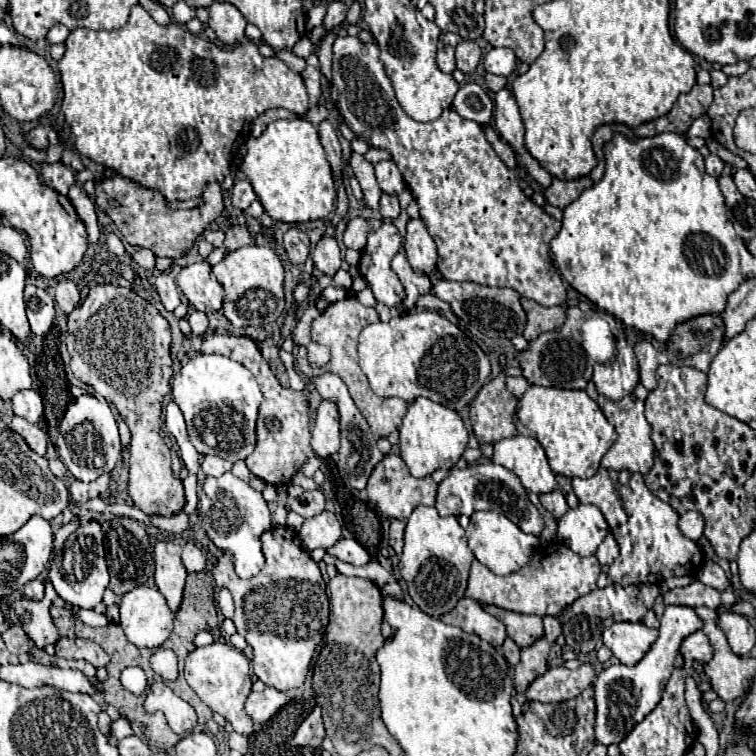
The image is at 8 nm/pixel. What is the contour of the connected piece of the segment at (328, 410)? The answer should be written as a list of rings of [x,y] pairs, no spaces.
[[[321,401],[317,409],[311,449],[319,459],[327,459],[339,451],[339,415],[337,407],[329,401]]]

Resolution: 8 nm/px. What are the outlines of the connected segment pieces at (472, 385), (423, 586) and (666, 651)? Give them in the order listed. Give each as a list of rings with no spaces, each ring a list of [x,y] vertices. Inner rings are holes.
[[[413,311],[413,313],[403,313],[387,323],[379,321],[367,325],[359,335],[357,353],[359,353],[359,365],[367,375],[375,395],[399,397],[407,403],[413,403],[417,397],[427,397],[457,413],[463,411],[475,399],[475,395],[491,375],[491,363],[489,357],[483,353],[483,349],[477,343],[469,341],[465,333],[457,325],[453,325],[447,317],[443,317],[439,311],[421,311],[421,313]]]
[[[417,507],[411,513],[405,527],[405,547],[399,557],[399,575],[405,579],[409,595],[421,611],[431,617],[451,611],[465,597],[473,559],[467,535],[453,515],[441,517],[435,507]]]
[[[667,605],[665,613],[661,617],[661,627],[659,627],[659,639],[655,641],[655,645],[649,649],[649,653],[633,667],[627,665],[611,665],[607,669],[603,669],[595,683],[595,703],[597,703],[597,723],[595,723],[595,737],[597,743],[603,745],[611,745],[611,743],[619,743],[621,739],[625,739],[625,735],[639,723],[645,719],[645,715],[649,715],[655,705],[661,699],[661,693],[671,677],[673,671],[673,659],[679,653],[681,641],[699,631],[703,627],[701,617],[695,613],[693,607],[683,607],[683,605]]]

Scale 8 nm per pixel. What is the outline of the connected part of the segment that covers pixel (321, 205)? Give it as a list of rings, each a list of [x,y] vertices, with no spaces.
[[[301,119],[273,121],[257,139],[249,139],[245,145],[247,155],[243,157],[241,171],[251,181],[261,205],[271,219],[303,223],[309,219],[325,219],[331,213],[337,189],[327,155],[319,143],[317,127]]]

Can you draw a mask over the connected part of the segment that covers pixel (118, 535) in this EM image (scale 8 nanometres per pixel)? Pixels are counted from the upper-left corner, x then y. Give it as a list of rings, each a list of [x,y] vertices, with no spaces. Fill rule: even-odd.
[[[115,517],[111,521],[103,521],[101,531],[103,531],[103,543],[105,543],[105,561],[111,575],[109,589],[117,595],[125,595],[131,589],[145,585],[153,573],[153,557],[151,557],[149,537],[143,525],[137,519]]]

